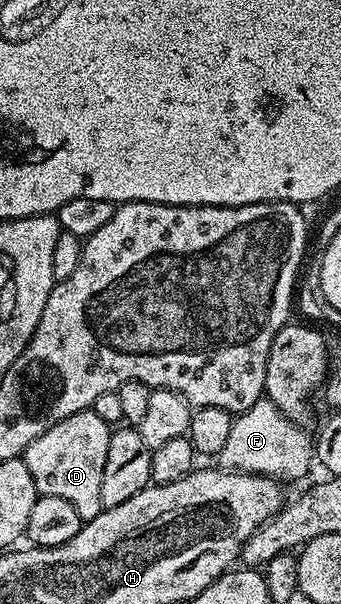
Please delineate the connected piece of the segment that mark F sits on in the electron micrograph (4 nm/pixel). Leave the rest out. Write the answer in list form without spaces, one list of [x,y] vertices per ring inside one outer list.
[[[265,398],[258,400],[248,410],[237,413],[232,422],[232,430],[228,434],[228,442],[224,442],[224,450],[220,450],[216,460],[223,469],[232,472],[251,472],[253,476],[273,476],[279,481],[302,480],[316,464],[316,444],[308,433],[302,429],[301,423],[288,419],[276,405]]]

